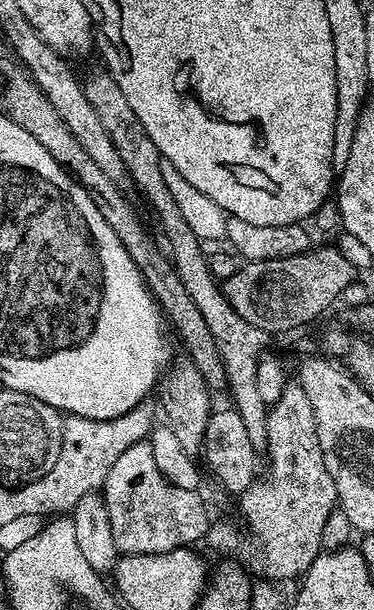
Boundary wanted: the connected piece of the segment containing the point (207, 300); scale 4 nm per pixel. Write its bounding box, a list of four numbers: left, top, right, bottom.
[81,69,268,455]

